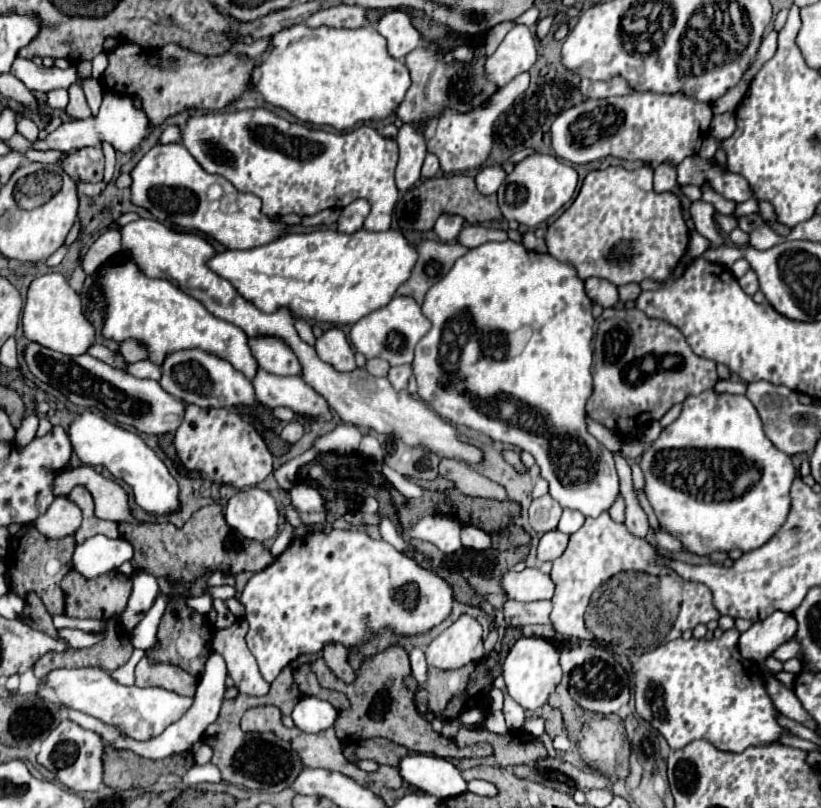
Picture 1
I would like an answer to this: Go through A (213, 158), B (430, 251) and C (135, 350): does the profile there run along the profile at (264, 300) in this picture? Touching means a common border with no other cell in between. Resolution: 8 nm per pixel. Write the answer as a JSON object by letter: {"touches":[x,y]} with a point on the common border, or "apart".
{"A":{"touches":[375,231]},"B":{"touches":[411,269]},"C":"apart"}

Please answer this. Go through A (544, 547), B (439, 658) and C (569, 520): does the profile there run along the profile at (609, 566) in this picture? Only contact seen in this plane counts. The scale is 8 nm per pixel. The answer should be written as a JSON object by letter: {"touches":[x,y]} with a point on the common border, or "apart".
{"A":{"touches":[563,551]},"B":"apart","C":{"touches":[578,528]}}

